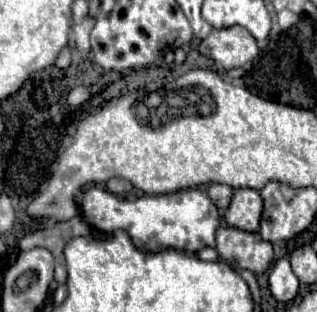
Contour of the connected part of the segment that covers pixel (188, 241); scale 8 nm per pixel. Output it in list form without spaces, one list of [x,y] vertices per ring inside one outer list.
[[[91,185],[83,191],[83,199],[79,207],[83,211],[83,221],[91,229],[99,229],[103,233],[115,233],[123,229],[131,235],[137,247],[145,247],[149,251],[179,249],[179,251],[195,253],[205,247],[215,247],[219,213],[217,207],[207,197],[207,193],[199,189],[185,189],[167,195],[143,195],[129,201],[113,195],[105,187]]]

